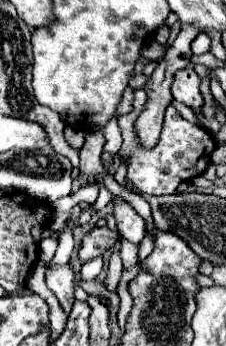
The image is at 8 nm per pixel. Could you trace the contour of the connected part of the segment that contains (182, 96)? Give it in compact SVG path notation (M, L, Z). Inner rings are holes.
M184 68L184 70L176 72L170 90L172 90L172 96L176 100L180 100L182 104L202 112L204 100L202 100L202 94L200 94L200 78L194 72L194 68Z

